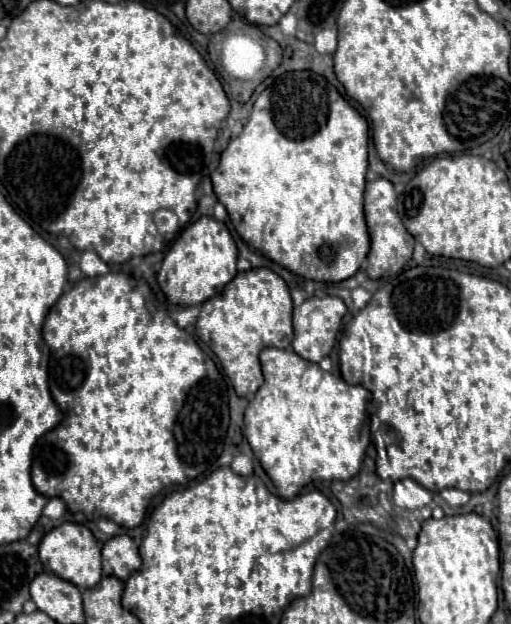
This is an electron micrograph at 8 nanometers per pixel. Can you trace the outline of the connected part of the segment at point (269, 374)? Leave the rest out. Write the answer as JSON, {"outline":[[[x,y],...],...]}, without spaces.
{"outline":[[[265,348],[259,354],[259,360],[265,382],[245,410],[243,434],[255,458],[275,484],[277,494],[291,500],[313,480],[351,480],[359,472],[365,448],[371,442],[370,419],[367,416],[369,392],[359,384],[347,384],[340,375],[321,370],[319,364],[309,362],[291,350]]]}

